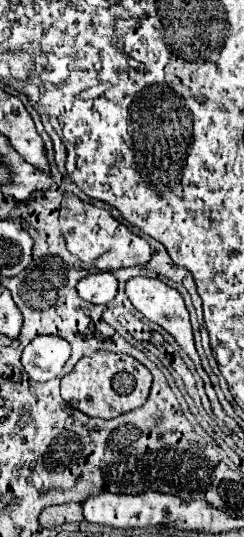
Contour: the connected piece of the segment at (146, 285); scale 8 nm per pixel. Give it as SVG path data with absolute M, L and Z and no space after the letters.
M132 277L132 279L126 283L126 297L130 299L130 303L132 303L148 321L160 325L162 329L166 329L166 331L176 339L176 343L182 347L182 351L188 353L188 357L194 361L198 373L202 375L202 379L204 379L204 383L206 383L206 393L208 393L210 403L212 403L212 405L220 405L220 403L218 403L218 397L216 397L216 393L214 393L214 389L212 389L212 385L210 385L210 379L208 379L208 375L204 373L204 369L202 369L202 365L200 365L200 357L198 357L198 353L196 353L196 349L194 349L192 325L190 325L188 309L186 309L186 305L184 305L182 295L180 295L176 289L172 289L172 287L168 287L166 283L162 283L160 279Z

